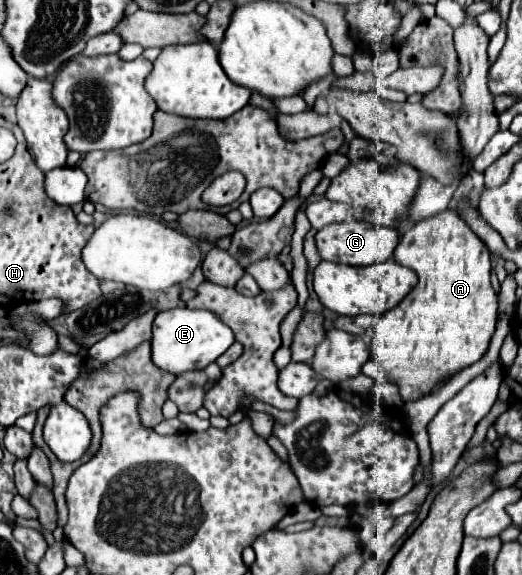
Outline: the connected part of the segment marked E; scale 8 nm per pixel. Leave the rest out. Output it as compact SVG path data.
M169 309L159 311L153 321L153 339L151 339L151 357L153 363L173 375L203 369L209 363L213 363L219 355L223 355L231 345L235 337L233 331L213 313L201 311L201 309Z

